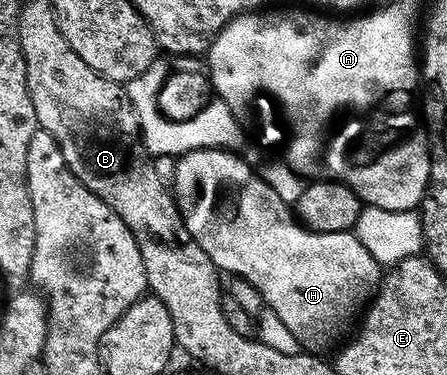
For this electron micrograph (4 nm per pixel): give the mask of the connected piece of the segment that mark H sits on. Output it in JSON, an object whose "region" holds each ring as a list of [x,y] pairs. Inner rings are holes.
{"region":[[[201,148],[182,155],[176,161],[178,164],[177,169],[173,172],[173,180],[171,176],[171,191],[176,199],[177,208],[181,211],[183,222],[187,226],[191,238],[195,238],[195,242],[199,242],[199,246],[203,246],[203,250],[217,269],[222,273],[230,272],[230,277],[241,277],[251,286],[255,286],[255,289],[262,295],[264,307],[275,310],[275,314],[279,314],[280,320],[287,325],[287,330],[291,330],[291,334],[295,334],[302,349],[325,350],[321,348],[327,347],[348,326],[349,319],[353,315],[356,317],[373,299],[373,294],[376,292],[378,284],[381,283],[382,265],[377,264],[375,258],[371,258],[371,254],[367,254],[367,246],[363,246],[363,242],[359,242],[359,238],[352,231],[310,232],[291,211],[290,205],[285,204],[283,198],[279,198],[279,194],[275,194],[275,190],[271,190],[269,183],[255,171],[255,168],[252,168],[247,161],[240,160],[237,155],[236,151],[224,148]]]}

